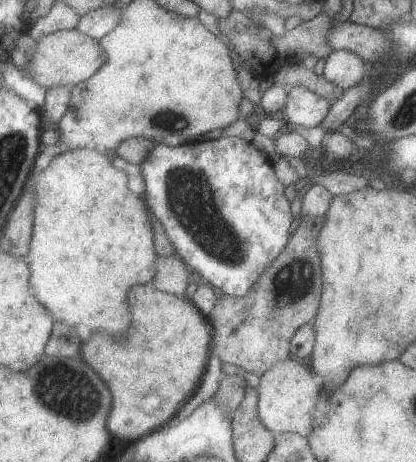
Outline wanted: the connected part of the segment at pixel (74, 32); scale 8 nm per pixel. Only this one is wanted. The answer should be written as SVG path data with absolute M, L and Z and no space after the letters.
M77 27L62 30L35 41L35 52L29 61L29 70L24 72L37 84L47 87L75 86L91 78L105 62L105 51L101 49L100 42L92 36L87 36Z

